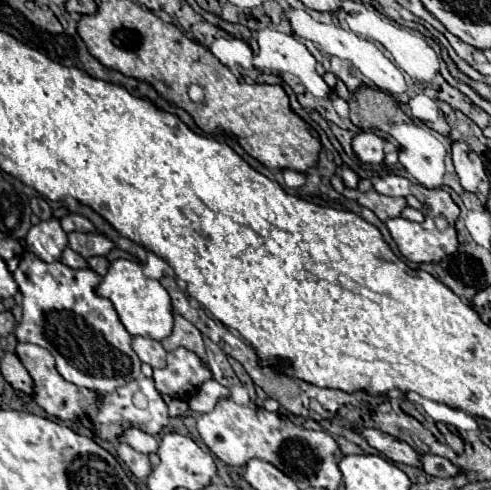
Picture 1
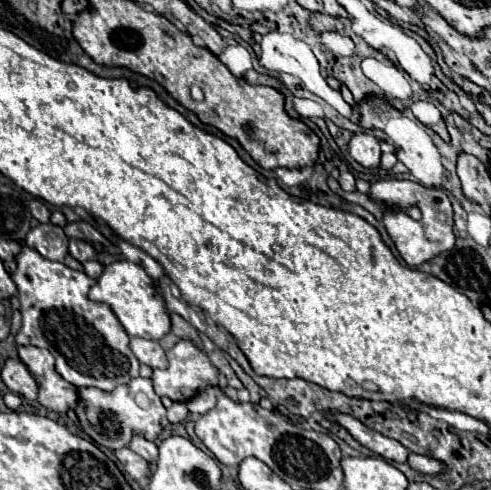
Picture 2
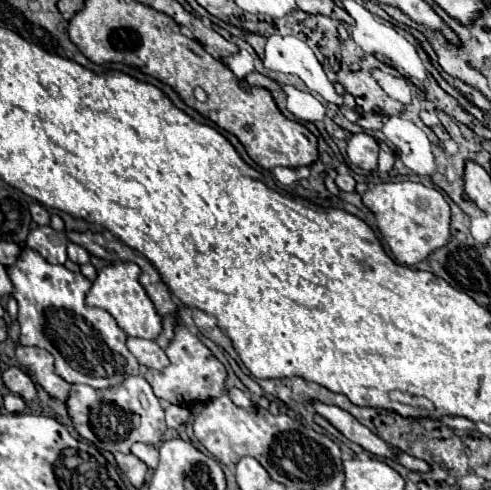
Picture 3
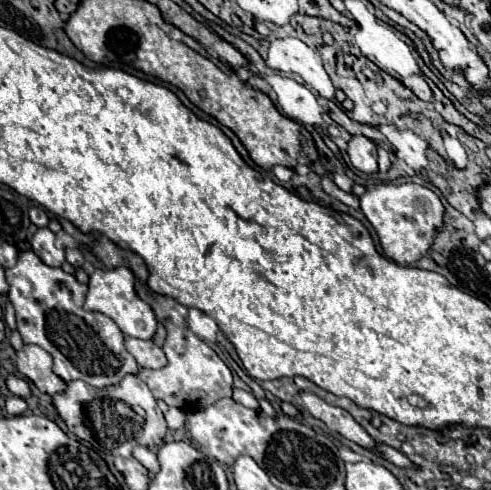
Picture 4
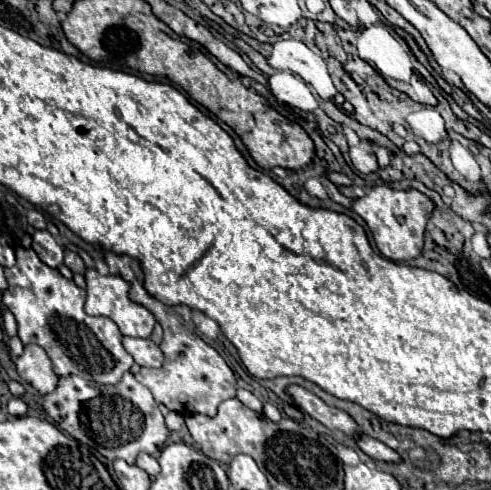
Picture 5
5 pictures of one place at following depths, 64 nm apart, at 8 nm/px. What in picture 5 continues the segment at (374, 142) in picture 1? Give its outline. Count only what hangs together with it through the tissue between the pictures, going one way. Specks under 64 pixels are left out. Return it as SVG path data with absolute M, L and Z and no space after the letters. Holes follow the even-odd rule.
M364 140L360 146L350 148L350 160L354 164L356 170L360 170L362 174L372 174L378 170L378 162L376 162L376 154L374 154L374 144Z

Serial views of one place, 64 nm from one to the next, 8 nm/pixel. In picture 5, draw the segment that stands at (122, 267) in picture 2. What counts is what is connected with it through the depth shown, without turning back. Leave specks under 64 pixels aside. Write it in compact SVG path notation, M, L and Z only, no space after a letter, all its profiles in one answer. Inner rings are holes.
M86 270L86 314L90 316L106 316L116 322L120 332L124 336L136 336L136 338L148 338L154 330L154 316L140 304L132 302L128 298L128 282L120 276L100 276L96 270Z

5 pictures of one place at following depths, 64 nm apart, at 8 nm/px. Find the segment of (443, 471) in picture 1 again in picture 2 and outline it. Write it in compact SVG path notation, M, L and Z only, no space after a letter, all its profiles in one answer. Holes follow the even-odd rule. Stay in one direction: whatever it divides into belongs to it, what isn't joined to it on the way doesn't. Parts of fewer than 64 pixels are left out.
M408 454L408 466L414 468L416 472L422 472L422 474L440 474L444 470L444 464L434 460L434 458L428 458L428 456L420 456L420 454Z

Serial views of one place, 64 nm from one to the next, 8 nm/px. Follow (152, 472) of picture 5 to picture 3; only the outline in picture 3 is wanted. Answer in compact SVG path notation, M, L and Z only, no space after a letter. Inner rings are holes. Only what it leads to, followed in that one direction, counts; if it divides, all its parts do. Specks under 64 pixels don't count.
M134 444L132 446L132 454L134 456L138 456L148 468L152 468L152 470L156 470L156 464L158 464L158 450L154 448L154 446L150 446L150 444Z

